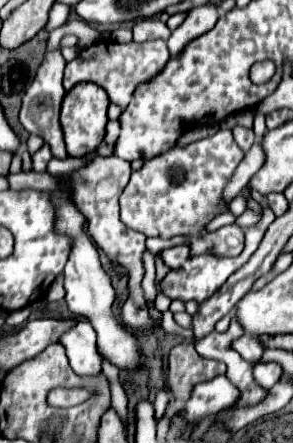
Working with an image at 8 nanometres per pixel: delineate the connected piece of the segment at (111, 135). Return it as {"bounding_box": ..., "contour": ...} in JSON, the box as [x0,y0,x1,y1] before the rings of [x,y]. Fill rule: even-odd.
{"bounding_box":[104,120,119,146],"contour":[[[109,120],[105,128],[105,140],[104,142],[108,145],[114,146],[117,138],[119,138],[119,121]]]}

